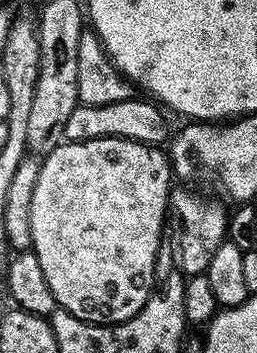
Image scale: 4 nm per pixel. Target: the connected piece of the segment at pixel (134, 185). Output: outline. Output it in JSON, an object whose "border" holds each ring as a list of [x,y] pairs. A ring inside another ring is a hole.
{"border":[[[107,136],[106,138],[94,138],[93,140],[61,142],[40,160],[38,186],[34,186],[34,202],[30,202],[30,234],[32,235],[31,251],[35,252],[39,264],[42,266],[42,271],[46,273],[46,282],[50,282],[50,291],[54,294],[54,298],[59,307],[66,309],[74,318],[85,320],[91,324],[121,324],[130,318],[134,318],[134,314],[138,314],[138,310],[142,310],[142,306],[148,301],[148,297],[152,295],[154,285],[158,280],[158,275],[156,276],[156,255],[160,252],[160,235],[164,232],[164,220],[166,221],[166,217],[169,215],[168,197],[170,195],[170,189],[168,189],[168,187],[170,187],[171,184],[174,184],[174,173],[167,151],[165,151],[163,147],[155,144],[143,144],[142,142],[134,142],[133,140],[127,140],[126,138]]]}

